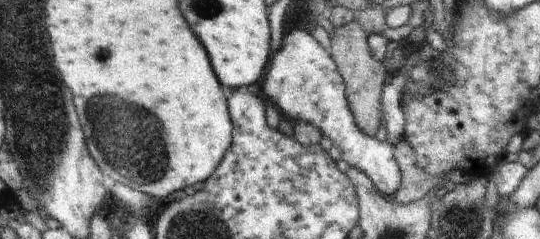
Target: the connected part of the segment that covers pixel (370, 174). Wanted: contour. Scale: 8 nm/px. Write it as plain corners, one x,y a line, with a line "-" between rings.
292,29
282,36
280,47
270,60
270,67
254,92
258,92
266,104
274,106
290,122
306,122
313,125
320,134
326,135
340,149
340,164
361,171
382,195
394,195
400,187
400,168
394,158
394,147
387,141
379,142
375,137
367,136
360,131
353,118
345,94
345,83
338,73
336,64
329,54
310,32
304,29

